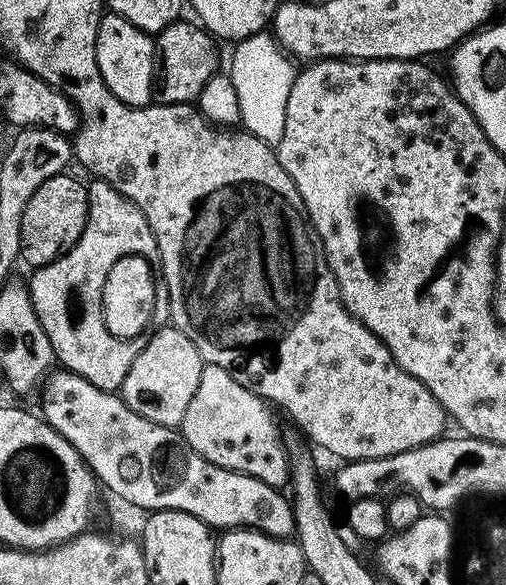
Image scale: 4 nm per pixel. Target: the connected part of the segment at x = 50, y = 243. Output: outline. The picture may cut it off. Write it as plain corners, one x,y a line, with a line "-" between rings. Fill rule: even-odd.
66,171
47,179
23,210
23,231
21,232
20,260
26,261
29,267
49,265
59,259
83,235
83,227
87,227
89,214
89,186
83,180
72,177
72,172

